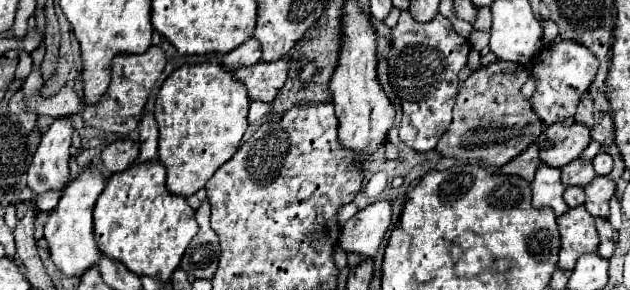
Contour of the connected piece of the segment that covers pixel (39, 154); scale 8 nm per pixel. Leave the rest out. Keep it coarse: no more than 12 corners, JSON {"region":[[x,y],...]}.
{"region":[[59,116],[43,134],[28,168],[35,194],[69,182],[71,116]]}

